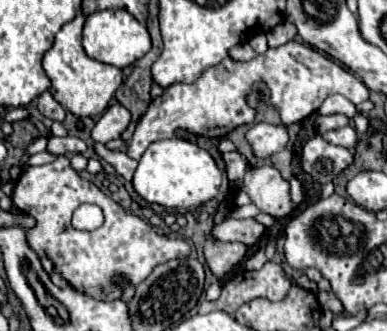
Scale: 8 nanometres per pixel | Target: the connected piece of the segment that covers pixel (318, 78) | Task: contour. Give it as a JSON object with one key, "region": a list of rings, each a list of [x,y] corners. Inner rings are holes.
{"region":[[[290,40],[278,48],[268,48],[250,62],[234,62],[232,58],[226,58],[218,66],[206,70],[194,84],[174,84],[166,88],[162,96],[154,98],[136,126],[126,150],[128,156],[140,160],[152,142],[172,138],[176,130],[220,138],[242,124],[252,124],[258,110],[250,106],[248,100],[250,96],[258,96],[258,88],[268,94],[266,102],[282,116],[280,120],[284,124],[294,124],[316,112],[332,94],[342,94],[350,102],[358,104],[358,94],[364,94],[366,86],[360,78],[338,66],[326,54],[296,40]]]}

